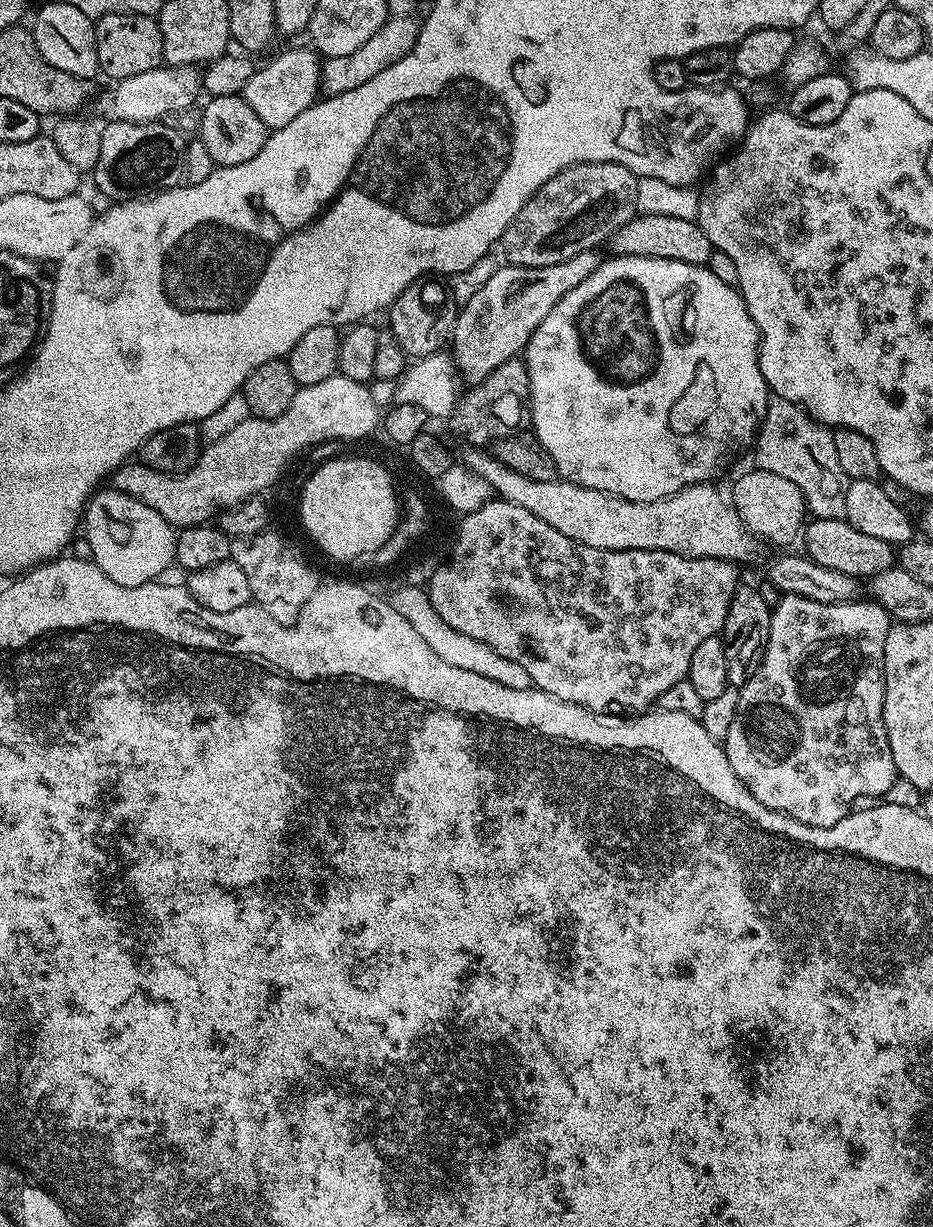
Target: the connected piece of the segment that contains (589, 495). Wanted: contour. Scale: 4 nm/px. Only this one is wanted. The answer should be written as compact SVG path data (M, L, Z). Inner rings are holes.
M468 450L462 457L463 463L474 474L486 478L493 493L503 503L522 506L522 510L530 510L534 518L542 518L549 526L554 526L558 534L566 534L579 544L594 546L598 550L666 550L679 556L689 556L695 560L756 560L763 554L765 545L748 531L741 520L731 495L715 483L691 484L678 494L662 498L658 502L630 502L617 496L606 494L602 490L594 490L586 486L578 486L569 480L559 478L550 482L534 482L534 478L526 478L526 474L518 474L518 470L510 470L488 450Z

